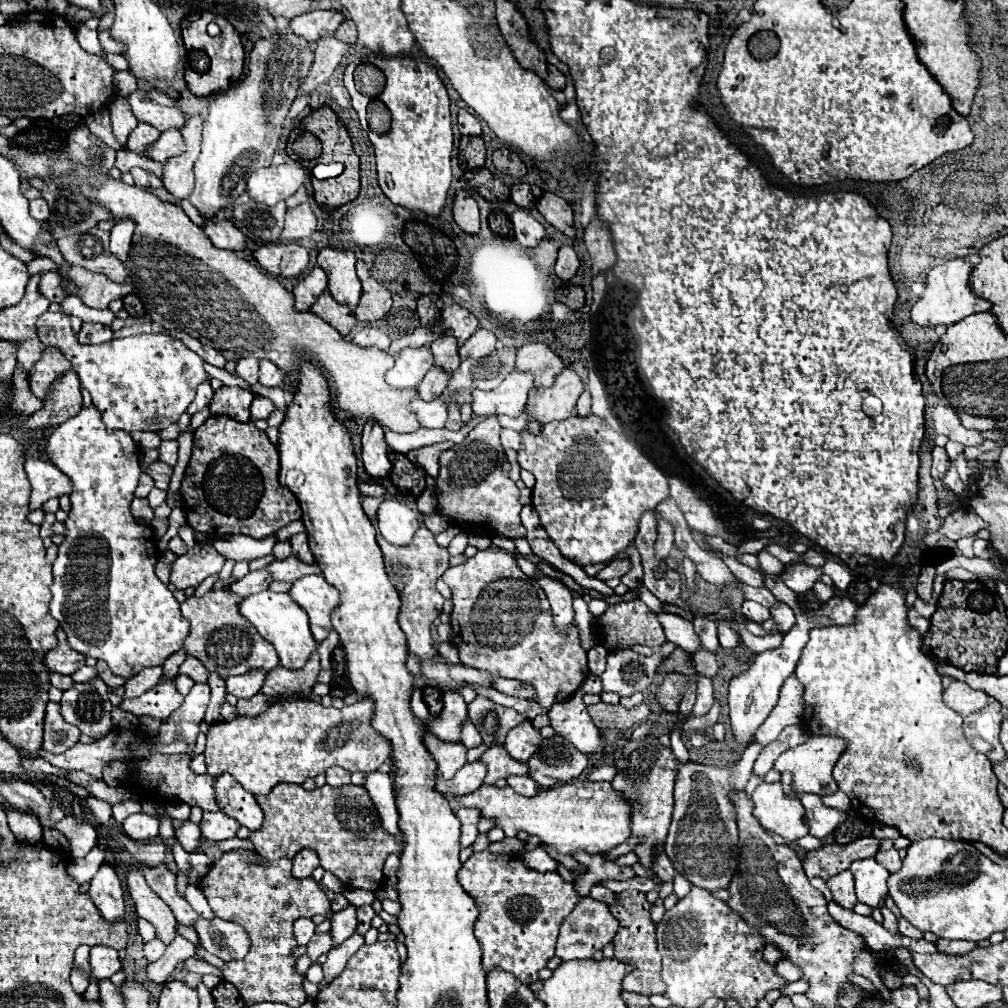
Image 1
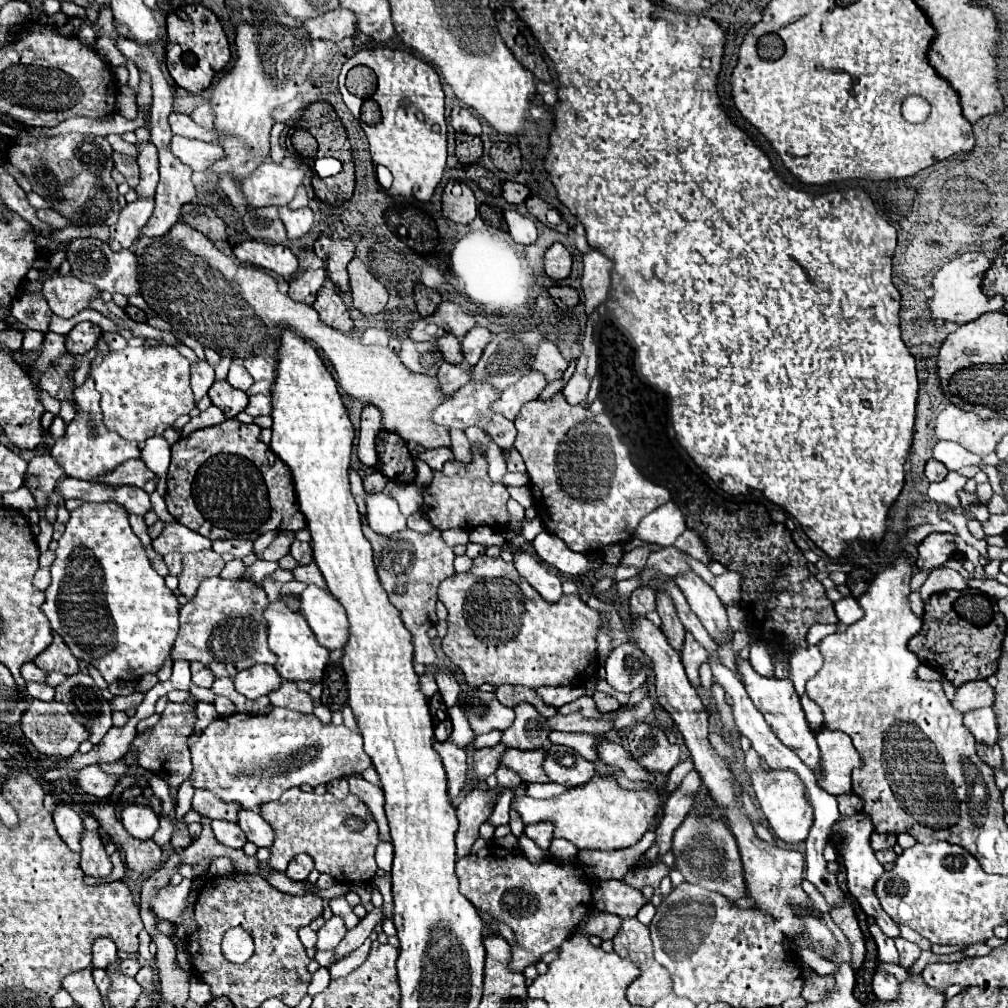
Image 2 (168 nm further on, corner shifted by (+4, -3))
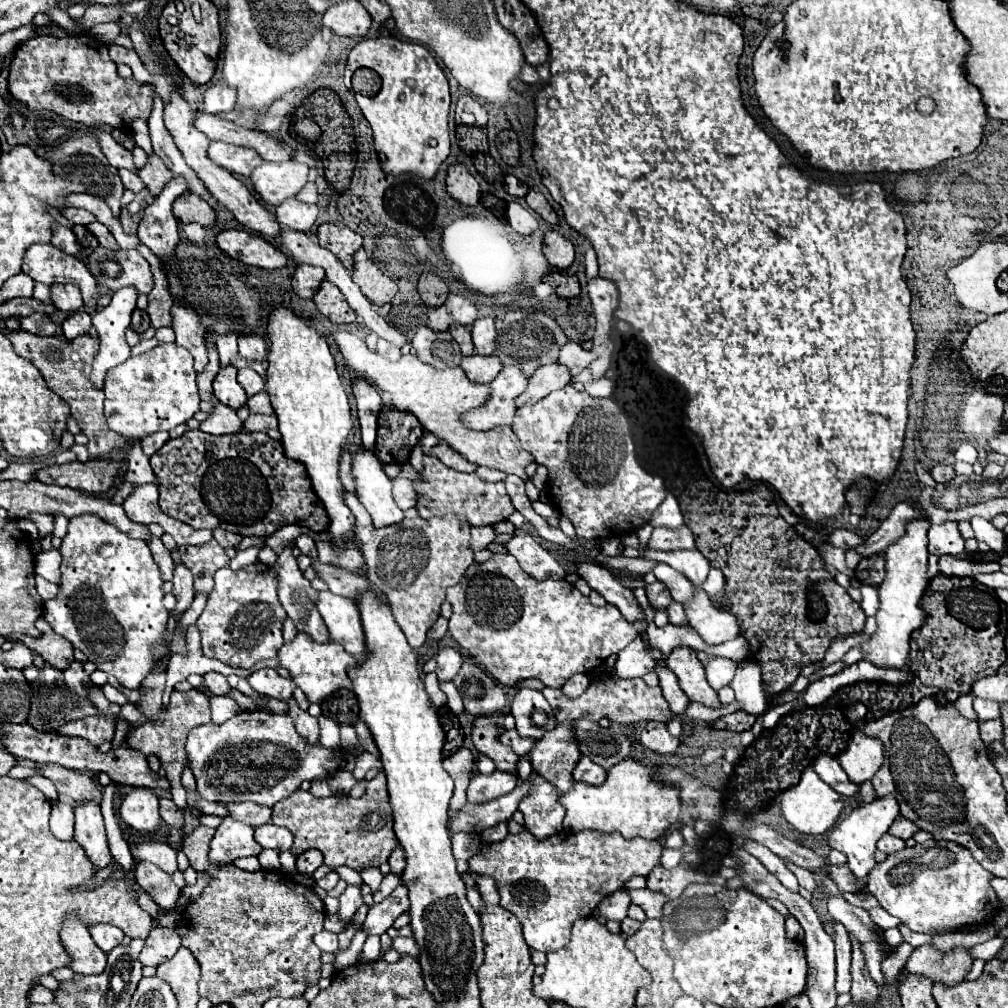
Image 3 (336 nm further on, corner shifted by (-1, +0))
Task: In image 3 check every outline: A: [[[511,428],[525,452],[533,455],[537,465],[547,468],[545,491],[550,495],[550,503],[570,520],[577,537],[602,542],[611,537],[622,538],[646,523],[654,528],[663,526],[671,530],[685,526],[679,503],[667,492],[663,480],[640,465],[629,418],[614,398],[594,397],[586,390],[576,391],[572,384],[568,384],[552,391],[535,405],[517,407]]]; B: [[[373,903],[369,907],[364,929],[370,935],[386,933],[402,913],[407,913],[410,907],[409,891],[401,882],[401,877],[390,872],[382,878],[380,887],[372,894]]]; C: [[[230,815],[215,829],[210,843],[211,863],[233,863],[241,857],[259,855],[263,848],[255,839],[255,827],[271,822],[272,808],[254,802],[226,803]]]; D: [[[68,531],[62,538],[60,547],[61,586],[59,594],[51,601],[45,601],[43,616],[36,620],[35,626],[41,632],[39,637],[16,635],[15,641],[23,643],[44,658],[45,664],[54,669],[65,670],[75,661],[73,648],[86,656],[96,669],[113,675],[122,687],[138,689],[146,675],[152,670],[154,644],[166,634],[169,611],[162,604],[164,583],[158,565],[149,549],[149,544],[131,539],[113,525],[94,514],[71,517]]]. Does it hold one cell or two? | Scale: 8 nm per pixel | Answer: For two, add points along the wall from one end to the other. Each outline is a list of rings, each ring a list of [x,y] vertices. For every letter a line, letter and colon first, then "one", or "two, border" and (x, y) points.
A: two, border (667, 492), (662, 502), (651, 513), (649, 522)
B: two, border (401, 882), (380, 902), (374, 905)
C: two, border (229, 816), (246, 822), (254, 828)
D: two, border (43, 616), (43, 619), (49, 626), (63, 636), (73, 647)

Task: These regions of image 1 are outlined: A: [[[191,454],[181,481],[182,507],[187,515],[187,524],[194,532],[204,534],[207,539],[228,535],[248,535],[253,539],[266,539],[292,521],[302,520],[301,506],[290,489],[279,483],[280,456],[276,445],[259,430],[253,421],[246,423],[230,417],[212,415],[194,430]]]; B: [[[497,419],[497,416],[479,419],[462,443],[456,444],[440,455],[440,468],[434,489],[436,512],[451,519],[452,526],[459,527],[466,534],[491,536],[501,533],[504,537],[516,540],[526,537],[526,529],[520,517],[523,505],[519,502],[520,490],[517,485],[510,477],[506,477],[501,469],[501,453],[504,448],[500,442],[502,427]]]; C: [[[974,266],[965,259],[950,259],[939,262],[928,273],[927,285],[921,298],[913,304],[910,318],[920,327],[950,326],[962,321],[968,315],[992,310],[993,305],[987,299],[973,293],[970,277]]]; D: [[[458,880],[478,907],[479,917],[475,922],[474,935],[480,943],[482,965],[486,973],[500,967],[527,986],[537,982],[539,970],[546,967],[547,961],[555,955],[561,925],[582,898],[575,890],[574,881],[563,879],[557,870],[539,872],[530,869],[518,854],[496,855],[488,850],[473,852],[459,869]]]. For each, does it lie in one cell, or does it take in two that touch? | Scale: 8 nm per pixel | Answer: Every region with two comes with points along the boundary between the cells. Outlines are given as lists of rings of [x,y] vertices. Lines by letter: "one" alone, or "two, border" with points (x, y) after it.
A: one
B: one
C: one
D: one

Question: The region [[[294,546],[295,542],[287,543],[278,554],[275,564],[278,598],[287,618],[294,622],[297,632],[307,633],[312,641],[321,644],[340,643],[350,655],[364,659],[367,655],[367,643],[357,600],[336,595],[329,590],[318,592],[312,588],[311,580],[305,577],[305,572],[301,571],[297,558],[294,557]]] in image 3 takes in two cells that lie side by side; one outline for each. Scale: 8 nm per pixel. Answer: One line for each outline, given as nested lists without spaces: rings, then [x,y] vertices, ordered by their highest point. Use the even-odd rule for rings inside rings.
[[[295,542],[287,543],[282,552],[278,554],[278,560],[275,564],[279,601],[287,613],[287,618],[294,622],[297,632],[307,633],[316,643],[328,644],[332,642],[332,638],[316,607],[319,592],[312,588],[311,580],[305,577],[305,572],[301,571],[300,566],[298,566],[297,558],[294,557],[292,551],[294,546]]]
[[[329,590],[319,591],[316,607],[332,642],[340,643],[353,657],[364,659],[367,643],[357,600],[336,595]]]

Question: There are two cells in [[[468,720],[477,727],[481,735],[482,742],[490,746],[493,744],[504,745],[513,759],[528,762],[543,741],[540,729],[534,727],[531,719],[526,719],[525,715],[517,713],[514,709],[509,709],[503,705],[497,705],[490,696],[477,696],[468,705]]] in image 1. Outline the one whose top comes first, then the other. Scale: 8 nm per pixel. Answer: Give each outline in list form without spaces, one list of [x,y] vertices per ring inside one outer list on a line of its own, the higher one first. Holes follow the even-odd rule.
[[[477,696],[468,705],[468,720],[477,727],[482,742],[490,746],[503,745],[511,729],[523,723],[525,715],[503,705],[497,705],[490,696]]]
[[[524,719],[517,727],[511,729],[503,742],[504,749],[513,759],[528,762],[543,741],[540,729],[534,727],[531,719]]]

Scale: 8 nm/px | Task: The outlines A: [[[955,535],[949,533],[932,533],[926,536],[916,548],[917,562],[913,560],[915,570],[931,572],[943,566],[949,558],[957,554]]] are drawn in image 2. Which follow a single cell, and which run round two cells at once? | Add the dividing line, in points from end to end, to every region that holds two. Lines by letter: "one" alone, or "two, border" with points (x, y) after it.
A: one

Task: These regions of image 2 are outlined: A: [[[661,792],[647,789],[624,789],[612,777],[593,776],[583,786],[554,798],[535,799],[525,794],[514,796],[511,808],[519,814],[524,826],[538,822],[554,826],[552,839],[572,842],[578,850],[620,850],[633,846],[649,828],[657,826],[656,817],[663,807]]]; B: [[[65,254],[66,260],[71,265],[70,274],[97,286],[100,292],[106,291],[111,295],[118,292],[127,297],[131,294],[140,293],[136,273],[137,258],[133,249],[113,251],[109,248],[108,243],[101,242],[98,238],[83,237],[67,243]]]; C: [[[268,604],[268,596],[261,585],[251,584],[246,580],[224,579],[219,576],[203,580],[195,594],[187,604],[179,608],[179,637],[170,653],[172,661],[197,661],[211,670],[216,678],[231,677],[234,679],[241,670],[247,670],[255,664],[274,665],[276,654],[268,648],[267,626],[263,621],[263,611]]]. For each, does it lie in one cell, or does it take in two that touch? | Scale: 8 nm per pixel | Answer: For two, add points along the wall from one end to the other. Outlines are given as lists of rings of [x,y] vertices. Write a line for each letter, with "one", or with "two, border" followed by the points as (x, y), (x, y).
A: one
B: one
C: one

